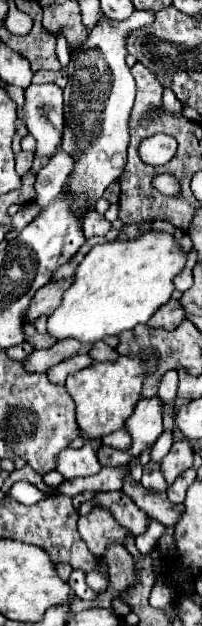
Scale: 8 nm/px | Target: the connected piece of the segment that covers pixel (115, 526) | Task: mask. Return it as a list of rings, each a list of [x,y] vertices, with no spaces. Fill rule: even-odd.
[[[94,508],[88,516],[82,516],[78,520],[78,532],[82,540],[88,544],[90,552],[96,556],[102,556],[106,544],[112,540],[124,544],[124,534],[126,534],[126,530],[104,508]]]

